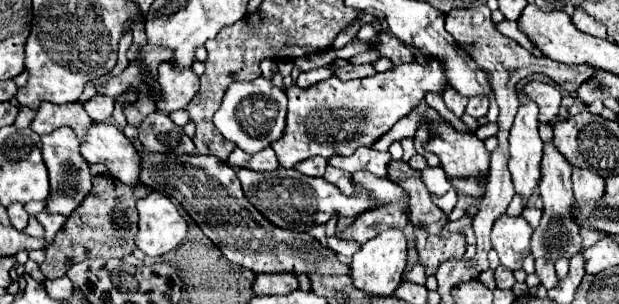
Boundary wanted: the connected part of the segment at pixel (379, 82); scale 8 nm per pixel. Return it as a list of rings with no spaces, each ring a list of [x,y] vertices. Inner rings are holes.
[[[430,61],[428,65],[400,65],[392,71],[354,81],[340,81],[338,77],[332,77],[306,89],[290,85],[286,89],[286,129],[284,135],[270,147],[274,149],[278,163],[284,169],[292,169],[296,163],[314,155],[322,155],[326,159],[332,155],[348,157],[360,145],[372,145],[378,141],[424,97],[426,91],[438,93],[444,87],[444,73],[440,73],[440,65],[436,65],[436,61]]]

